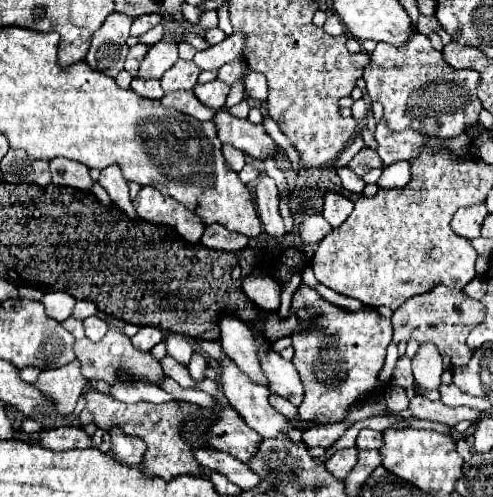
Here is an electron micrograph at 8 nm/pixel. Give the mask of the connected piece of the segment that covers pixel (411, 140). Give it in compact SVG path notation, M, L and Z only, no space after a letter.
M382 118L382 122L376 126L376 134L374 134L376 142L378 142L378 154L384 162L384 166L396 162L396 160L410 160L418 154L420 148L430 148L430 150L446 150L446 146L442 148L434 148L424 144L424 134L420 132L412 132L412 130L404 130L404 132L390 132L386 128L386 120Z

